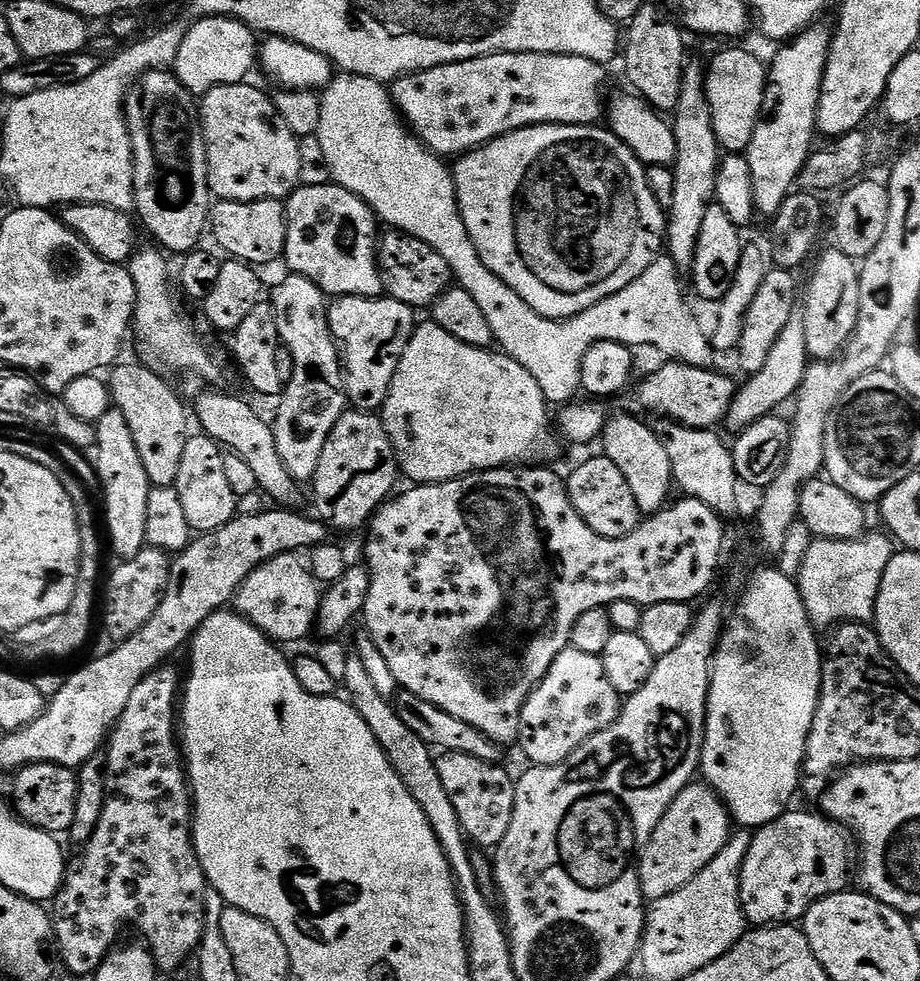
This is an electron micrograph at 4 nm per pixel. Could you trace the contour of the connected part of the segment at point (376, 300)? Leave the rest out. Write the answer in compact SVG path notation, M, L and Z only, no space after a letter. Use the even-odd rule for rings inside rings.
M337 296L329 303L328 321L332 337L342 342L342 371L344 373L344 394L347 403L361 412L379 413L383 409L398 362L410 342L412 333L418 327L417 313L408 304L382 296Z

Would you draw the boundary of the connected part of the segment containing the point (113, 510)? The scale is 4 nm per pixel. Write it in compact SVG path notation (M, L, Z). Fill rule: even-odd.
M115 406L109 408L106 414L102 414L102 418L96 423L96 446L94 449L94 455L96 455L96 472L100 475L100 480L104 483L104 512L108 515L108 536L106 532L106 540L112 543L112 548L117 552L117 557L127 558L138 554L146 547L146 498L150 494L150 490L153 488L151 482L146 478L146 470L142 467L142 458L138 458L138 446L134 446L134 438L130 434L130 426L126 426L126 418L122 418L122 414Z

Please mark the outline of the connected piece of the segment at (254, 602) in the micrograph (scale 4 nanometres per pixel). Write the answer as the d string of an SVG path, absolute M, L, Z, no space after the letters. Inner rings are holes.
M293 553L275 556L247 576L233 597L233 607L277 643L298 642L315 629L322 595L313 573Z

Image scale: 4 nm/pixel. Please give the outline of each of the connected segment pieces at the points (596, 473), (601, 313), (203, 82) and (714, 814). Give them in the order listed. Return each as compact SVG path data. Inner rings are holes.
M597 454L593 460L582 461L573 470L572 477L567 477L566 483L574 510L582 514L582 522L586 522L594 534L602 538L626 538L626 534L634 534L640 525L642 513L634 493L630 491L622 470L618 470L618 466L614 466L607 456Z
M347 74L333 75L332 81L328 83L328 87L323 89L320 96L320 109L322 110L322 118L318 118L318 130L316 137L318 142L322 142L322 155L326 158L326 162L330 165L330 174L332 175L332 183L342 186L346 190L350 190L350 194L354 194L358 198L362 198L362 202L366 202L366 206L370 206L370 210L376 215L377 221L388 223L389 229L404 232L408 236L418 238L418 242L426 242L426 246L434 246L434 250L438 250L438 254L442 254L442 258L446 258L446 266L452 271L452 279L459 287L466 290L466 294L470 294L470 298L474 298L474 302L478 302L478 307L482 309L482 314L486 318L486 323L490 325L492 331L492 339L498 345L499 351L504 355L514 358L514 362L518 362L518 366L522 366L522 370L530 370L530 378L534 378L534 382L538 382L538 386L542 390L545 400L552 406L563 406L573 399L572 396L578 392L580 388L580 371L582 370L582 358L586 358L586 350L590 350L590 346L594 346L598 342L618 342L629 346L637 346L636 344L645 344L648 348L657 348L660 352L665 352L665 357L671 358L676 362L683 362L686 365L694 366L695 368L711 368L715 367L714 358L716 351L712 346L709 333L703 332L700 329L700 324L696 321L696 316L692 313L692 308L688 305L688 300L684 297L684 288L680 285L682 273L676 264L667 256L661 254L656 257L656 261L645 270L641 276L634 278L634 282L630 282L630 286L626 286L622 290L618 290L618 294L610 294L610 298L602 298L602 302L598 302L594 306L590 306L586 310L582 310L576 316L571 316L565 320L551 320L542 314L538 314L530 306L526 306L526 302L522 302L522 298L518 298L518 294L514 294L514 290L510 290L510 286L506 286L506 282L502 282L502 278L498 278L498 274L494 274L494 270L490 270L482 262L482 258L478 254L478 250L474 246L474 242L470 242L470 234L466 230L466 222L462 222L462 214L460 207L456 201L456 183L452 177L452 168L449 167L441 157L435 152L431 152L429 148L415 136L412 129L408 127L405 119L401 116L396 108L396 103L392 100L391 91L381 81L370 78L369 76L349 76Z
M208 16L189 25L172 67L188 92L203 96L218 85L243 83L258 60L258 38L252 29L230 16Z
M703 782L687 784L682 790L682 794L678 794L678 798L674 798L674 802L666 810L662 822L658 822L650 842L638 857L640 885L645 897L649 901L666 898L666 894L674 894L674 890L686 886L686 882L690 882L690 878L694 878L700 873L716 857L718 850L722 850L722 846L726 846L733 831L734 821L728 815L728 807L724 805L724 801L717 796L714 789Z

